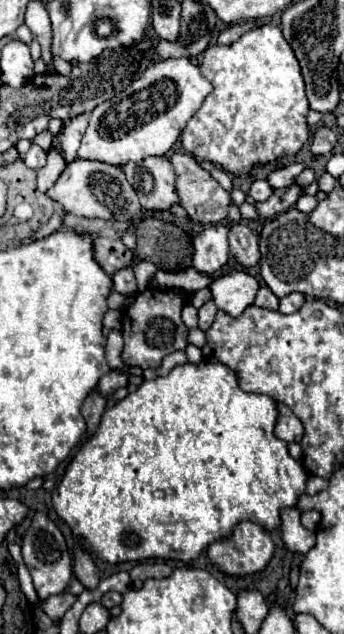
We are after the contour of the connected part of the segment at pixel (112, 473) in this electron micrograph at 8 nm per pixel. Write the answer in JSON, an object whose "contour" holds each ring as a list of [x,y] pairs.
{"contour":[[[185,363],[177,365],[169,375],[157,377],[151,381],[145,381],[137,391],[129,393],[123,401],[119,401],[115,407],[107,409],[101,417],[101,423],[97,427],[97,433],[89,437],[75,457],[71,459],[65,477],[61,479],[59,487],[53,491],[53,507],[57,515],[69,525],[71,533],[81,537],[87,545],[89,551],[95,553],[101,561],[107,561],[111,565],[119,561],[141,561],[149,557],[161,557],[161,559],[177,559],[177,561],[191,561],[195,559],[211,541],[217,541],[223,535],[231,535],[233,525],[249,519],[259,523],[263,529],[271,531],[279,525],[279,511],[283,507],[295,507],[299,495],[305,491],[305,481],[307,475],[303,467],[289,457],[287,453],[287,443],[277,439],[273,435],[277,419],[277,409],[275,401],[267,399],[267,395],[257,395],[257,393],[245,393],[237,385],[235,373],[223,365],[223,363]]]}

